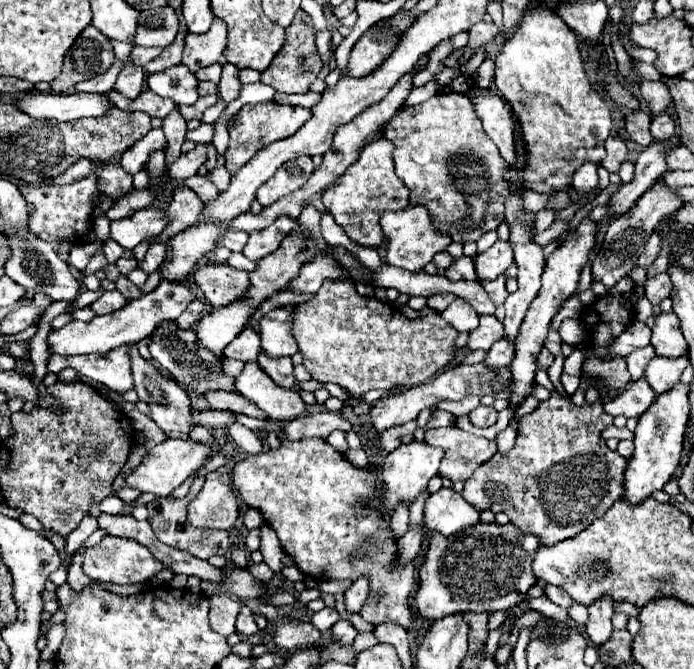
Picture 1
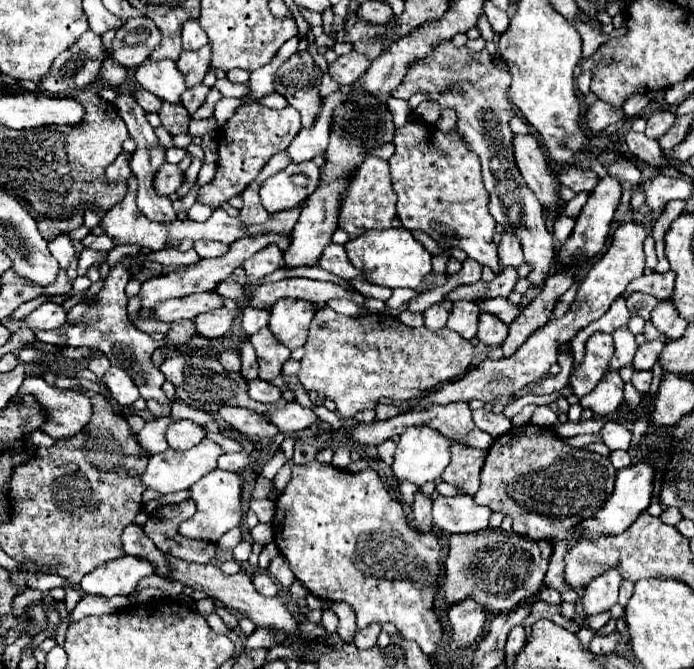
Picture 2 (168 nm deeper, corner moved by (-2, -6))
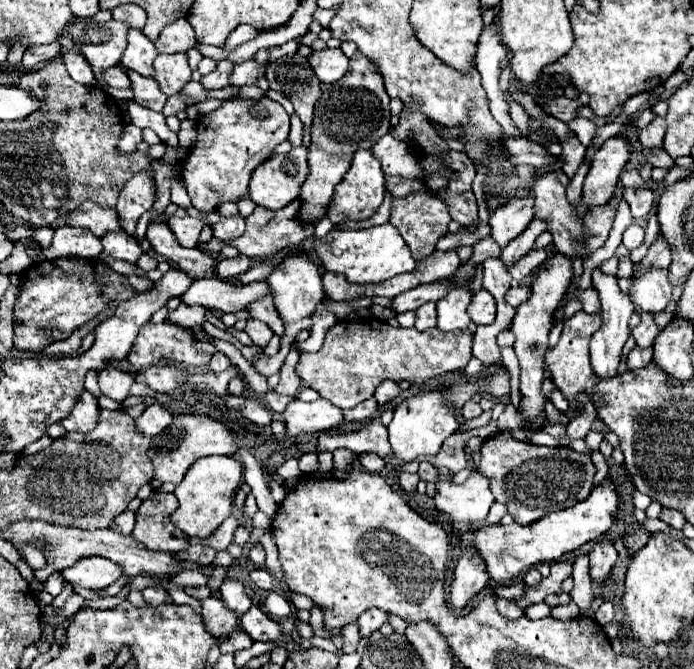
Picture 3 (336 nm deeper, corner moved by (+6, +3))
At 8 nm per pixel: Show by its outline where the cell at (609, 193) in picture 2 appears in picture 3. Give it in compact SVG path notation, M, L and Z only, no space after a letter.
M614 135L600 145L592 157L592 165L584 181L582 201L586 205L604 205L610 201L630 153L632 147L624 135Z

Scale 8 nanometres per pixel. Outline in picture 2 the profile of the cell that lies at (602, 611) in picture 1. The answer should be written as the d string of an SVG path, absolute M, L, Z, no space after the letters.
M608 570L606 574L594 578L582 596L582 608L584 616L596 616L600 612L608 612L618 602L618 590L620 590L622 576L616 570Z

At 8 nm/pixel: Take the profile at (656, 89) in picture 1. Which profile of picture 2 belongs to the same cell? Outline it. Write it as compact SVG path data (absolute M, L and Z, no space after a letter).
M658 110L658 112L654 112L650 118L648 118L648 122L646 122L646 136L648 138L654 138L654 140L658 140L662 134L666 134L668 132L668 128L674 124L674 120L676 120L676 116L670 112L670 110Z

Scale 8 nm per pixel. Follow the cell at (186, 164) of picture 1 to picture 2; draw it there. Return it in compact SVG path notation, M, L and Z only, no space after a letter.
M164 164L154 178L154 188L158 190L158 194L164 196L174 196L182 184L184 184L184 172L178 164Z

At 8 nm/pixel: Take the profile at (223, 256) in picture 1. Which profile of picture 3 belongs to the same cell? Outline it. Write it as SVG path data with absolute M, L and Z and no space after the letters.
M122 229L102 235L100 241L102 241L106 253L112 255L114 259L138 259L144 253L142 247L138 245L138 241Z

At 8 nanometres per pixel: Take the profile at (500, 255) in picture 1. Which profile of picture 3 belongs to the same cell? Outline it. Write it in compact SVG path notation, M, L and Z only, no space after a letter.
M528 191L526 197L512 199L490 217L492 237L500 247L506 247L514 237L518 237L528 223L534 219L534 193Z

